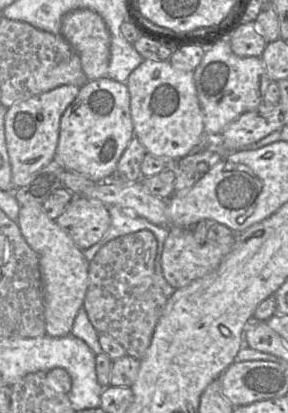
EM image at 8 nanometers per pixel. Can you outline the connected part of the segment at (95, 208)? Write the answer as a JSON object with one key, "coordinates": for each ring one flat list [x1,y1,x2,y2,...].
{"coordinates":[[75,196,55,222,84,251,103,237,111,224,111,217,101,201]]}

